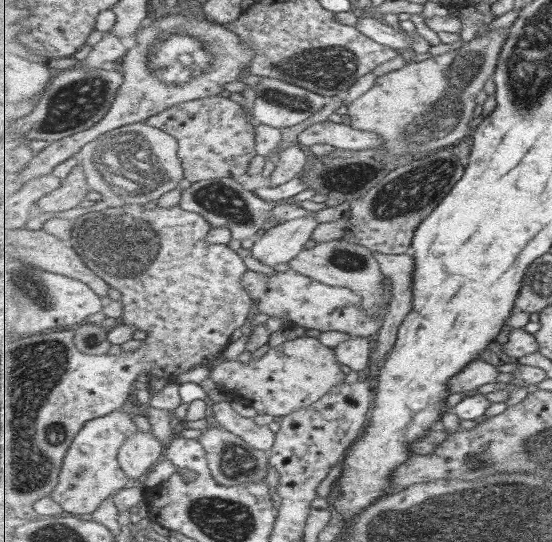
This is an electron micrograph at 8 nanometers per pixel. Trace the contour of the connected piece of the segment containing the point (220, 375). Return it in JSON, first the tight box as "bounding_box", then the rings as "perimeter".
{"bounding_box":[211,328,373,418],"perimeter":[[[307,328],[304,337],[285,342],[260,359],[252,358],[248,363],[239,359],[222,362],[212,370],[211,377],[221,392],[242,399],[259,414],[285,418],[323,400],[333,389],[341,386],[347,379],[343,365],[355,372],[371,365],[373,345],[369,339],[351,337],[349,342],[343,342],[335,349],[323,345],[318,339],[320,334],[318,329]]]}

